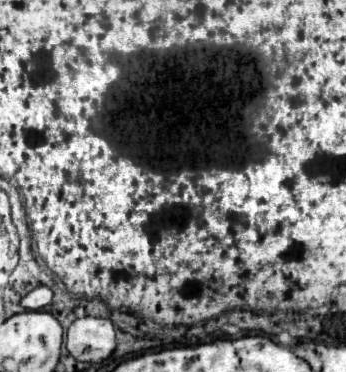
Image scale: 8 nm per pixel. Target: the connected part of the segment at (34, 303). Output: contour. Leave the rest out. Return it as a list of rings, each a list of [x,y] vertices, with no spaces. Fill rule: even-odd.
[[[37,287],[23,297],[23,307],[25,309],[43,309],[45,305],[51,303],[51,299],[53,299],[53,291],[49,287]]]

